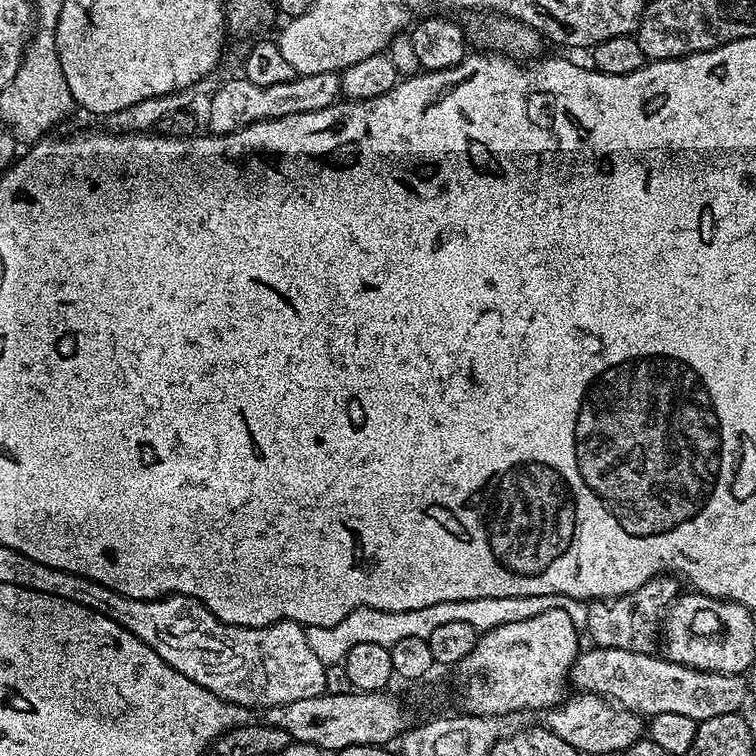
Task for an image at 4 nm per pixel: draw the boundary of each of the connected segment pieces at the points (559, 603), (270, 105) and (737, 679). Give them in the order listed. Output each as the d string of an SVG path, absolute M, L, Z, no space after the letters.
M556 592L549 596L523 596L522 598L470 598L469 600L452 600L450 602L438 602L434 606L426 606L420 610L406 610L405 612L387 612L386 610L374 610L373 608L359 608L338 626L314 626L306 631L306 642L310 650L318 657L318 662L324 665L343 664L346 654L354 650L362 642L374 642L378 646L392 648L394 642L401 638L422 638L428 641L434 630L439 630L449 622L466 622L474 626L477 633L483 634L502 626L506 622L522 622L526 618L534 618L548 610L561 608L570 614L577 629L584 630L588 626L588 604L582 600L575 600L569 596L560 596Z
M340 72L297 75L290 82L277 82L274 86L258 86L254 82L237 78L225 79L220 88L207 101L208 128L212 134L236 132L259 120L277 120L290 114L306 114L314 110L326 110L326 106L341 99Z
M595 646L589 649L589 652L587 649L577 656L571 683L577 684L581 693L603 697L641 718L658 714L686 714L686 718L694 718L699 722L720 714L739 713L744 700L749 699L748 685L740 674L725 676L723 672L687 668L685 664L675 664L663 655L652 652Z

